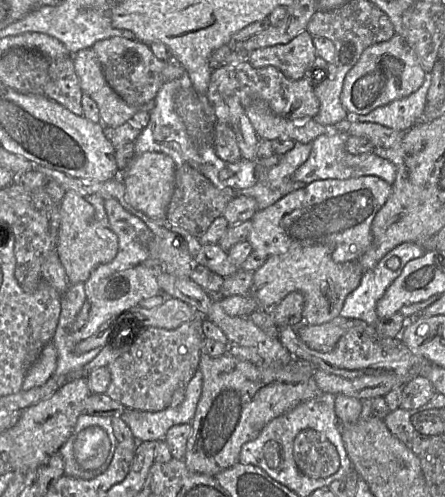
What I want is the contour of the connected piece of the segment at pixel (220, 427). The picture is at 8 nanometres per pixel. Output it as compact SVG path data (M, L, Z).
M201 348L198 369L203 377L202 392L184 461L189 470L213 477L238 463L242 446L255 440L271 420L324 394L312 377L316 369L295 358L285 366L254 364L229 353L211 357Z

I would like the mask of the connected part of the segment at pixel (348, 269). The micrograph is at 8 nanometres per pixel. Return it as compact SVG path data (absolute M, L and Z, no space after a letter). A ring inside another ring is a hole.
M315 245L268 257L265 263L253 272L251 293L259 308L271 309L289 293L301 292L304 296L304 324L319 325L340 315L346 297L358 287L363 272L358 261L336 263L326 246Z

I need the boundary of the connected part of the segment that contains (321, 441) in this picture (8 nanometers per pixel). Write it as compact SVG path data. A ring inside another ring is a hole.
M305 429L293 442L293 457L299 471L314 479L327 478L340 468L335 446L314 429Z

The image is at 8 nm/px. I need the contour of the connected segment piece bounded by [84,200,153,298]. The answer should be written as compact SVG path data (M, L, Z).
M104 200L104 207L109 228L118 237L118 251L111 262L98 265L84 282L86 298L110 275L149 261L147 244L153 234L146 224L115 200Z

